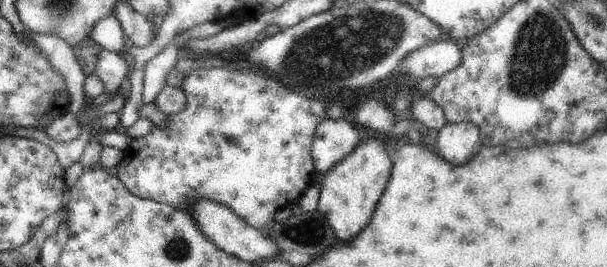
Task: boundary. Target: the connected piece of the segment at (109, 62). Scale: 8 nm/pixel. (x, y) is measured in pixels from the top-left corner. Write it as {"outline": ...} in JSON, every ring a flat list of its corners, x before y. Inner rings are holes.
{"outline":[[102,49,98,55,95,74,100,78,106,88,106,91,116,91,122,85,122,81,128,76,131,69,131,63,124,52]]}

